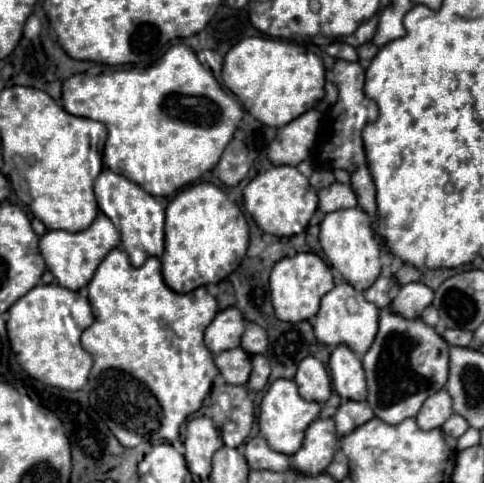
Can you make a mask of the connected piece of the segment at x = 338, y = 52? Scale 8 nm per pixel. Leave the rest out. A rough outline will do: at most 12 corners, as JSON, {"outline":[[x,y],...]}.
{"outline":[[334,42],[326,50],[332,58],[356,62],[358,54],[346,42]]}

